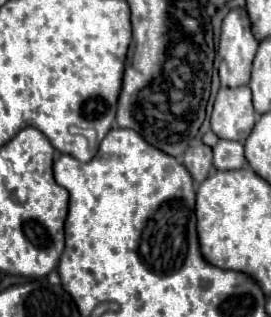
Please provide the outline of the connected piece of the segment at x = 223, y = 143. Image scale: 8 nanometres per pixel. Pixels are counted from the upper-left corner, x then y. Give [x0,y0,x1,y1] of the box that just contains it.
[213,139,247,171]

